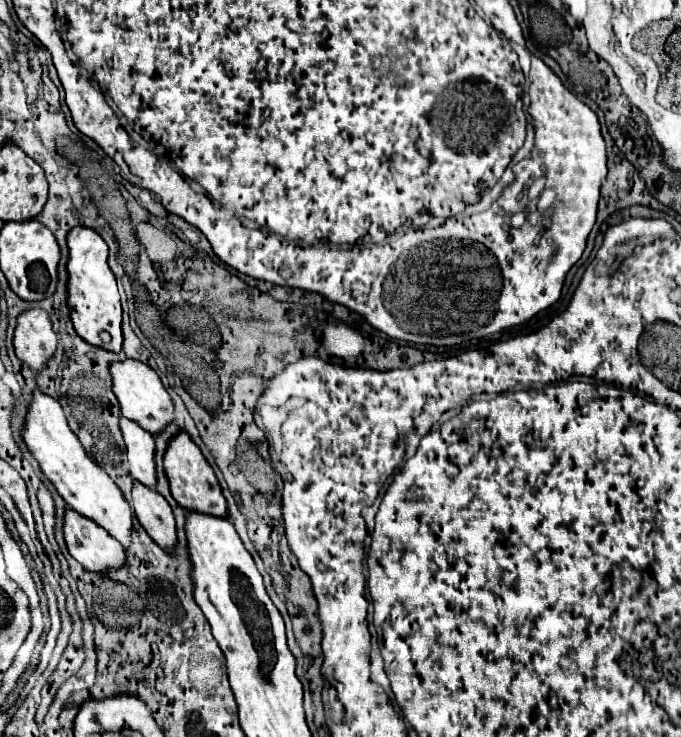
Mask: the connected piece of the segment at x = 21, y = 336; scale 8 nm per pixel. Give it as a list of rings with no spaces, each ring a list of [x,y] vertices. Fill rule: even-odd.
[[[40,307],[28,309],[18,317],[14,331],[16,357],[26,363],[34,373],[42,371],[54,357],[58,339],[52,329],[52,321]]]

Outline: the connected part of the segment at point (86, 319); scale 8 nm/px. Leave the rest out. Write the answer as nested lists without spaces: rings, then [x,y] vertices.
[[[74,227],[68,235],[68,247],[70,247],[70,261],[68,261],[68,303],[70,303],[70,313],[72,313],[72,323],[76,333],[86,339],[86,343],[94,347],[102,347],[112,353],[122,351],[122,309],[120,309],[120,295],[116,289],[116,277],[110,271],[106,259],[108,259],[108,245],[104,239],[88,227]]]

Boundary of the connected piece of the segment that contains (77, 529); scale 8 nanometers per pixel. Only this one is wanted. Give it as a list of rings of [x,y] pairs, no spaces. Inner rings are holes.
[[[68,509],[64,515],[64,537],[70,555],[92,573],[108,573],[126,563],[122,545],[100,525]]]

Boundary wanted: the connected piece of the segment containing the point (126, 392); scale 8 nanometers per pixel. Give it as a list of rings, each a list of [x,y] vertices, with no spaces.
[[[126,359],[110,365],[110,373],[114,379],[114,393],[120,401],[122,415],[134,423],[138,423],[150,435],[162,433],[174,421],[174,403],[168,391],[164,389],[156,371],[152,371],[146,363],[136,359]]]

